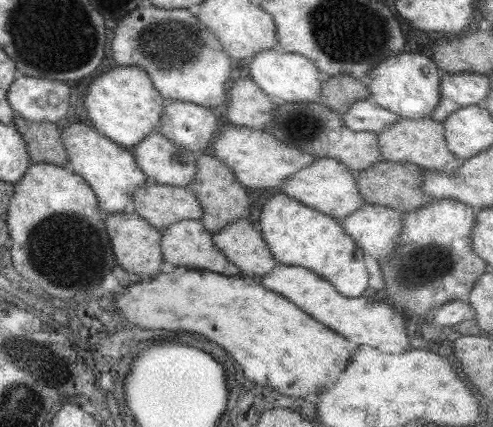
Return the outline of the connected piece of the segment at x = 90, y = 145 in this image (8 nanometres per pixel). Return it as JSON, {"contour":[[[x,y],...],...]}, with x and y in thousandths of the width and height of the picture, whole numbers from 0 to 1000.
{"contour":[[[176,286],[128,297],[122,319],[138,363],[138,396],[166,415],[181,433],[199,471],[203,504],[209,511],[227,499],[249,496],[254,480],[266,473],[272,447],[292,438],[300,424],[260,349],[229,335],[193,307]]]}

